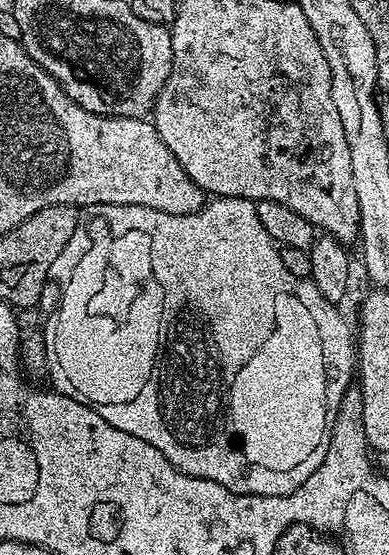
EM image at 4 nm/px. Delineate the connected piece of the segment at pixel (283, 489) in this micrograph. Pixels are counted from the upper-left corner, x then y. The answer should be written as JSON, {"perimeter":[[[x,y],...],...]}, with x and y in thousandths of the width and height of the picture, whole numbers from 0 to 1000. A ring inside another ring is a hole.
{"perimeter":[[[571,353],[527,366],[522,375],[488,386],[427,386],[416,378],[342,368],[242,368],[234,369],[231,382],[249,389],[247,413],[237,418],[237,441],[208,458],[206,470],[188,479],[185,492],[177,494],[175,506],[165,512],[165,528],[157,530],[154,550],[144,555],[144,578],[134,584],[134,607],[121,607],[118,613],[121,647],[144,649],[144,663],[154,668],[157,681],[165,683],[167,695],[162,697],[183,712],[244,735],[252,746],[262,746],[262,753],[272,753],[272,760],[283,760],[283,768],[303,768],[303,775],[324,775],[324,782],[344,782],[344,789],[365,789],[365,796],[386,796],[396,811],[416,811],[422,823],[468,854],[488,854],[499,861],[530,861],[540,868],[560,868],[560,876],[581,876],[581,883],[645,894],[740,894],[756,883],[766,883],[766,876],[776,876],[776,868],[787,868],[787,861],[797,861],[807,847],[802,843],[751,843],[751,836],[761,836],[761,829],[781,829],[781,822],[792,822],[792,814],[802,814],[802,807],[823,800],[823,786],[848,784],[833,777],[833,764],[859,760],[864,750],[843,750],[843,742],[864,742],[864,717],[869,717],[869,699],[853,699],[853,692],[859,685],[874,685],[874,695],[892,692],[884,686],[889,670],[910,670],[918,661],[920,627],[910,618],[907,586],[905,591],[895,586],[892,573],[874,564],[877,557],[866,550],[838,544],[838,537],[828,537],[817,515],[807,515],[799,501],[756,501],[756,494],[746,494],[746,486],[725,479],[720,447],[710,434],[694,429],[694,422],[684,422],[674,398],[663,395],[663,378],[653,360]]]}

